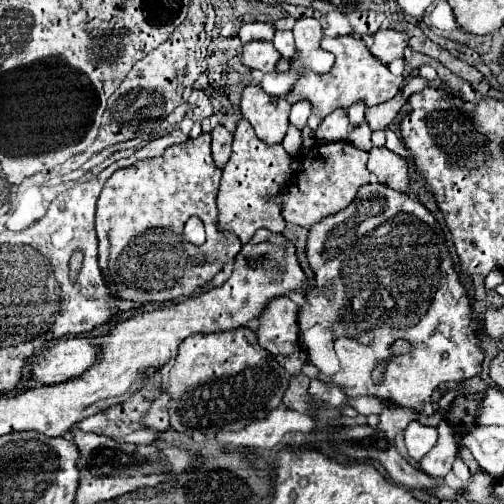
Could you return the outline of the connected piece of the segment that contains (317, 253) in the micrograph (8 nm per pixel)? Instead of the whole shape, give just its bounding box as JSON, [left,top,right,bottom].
[298,184,484,416]

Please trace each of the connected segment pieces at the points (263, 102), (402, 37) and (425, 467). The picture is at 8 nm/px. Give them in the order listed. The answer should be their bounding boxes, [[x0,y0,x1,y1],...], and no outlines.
[[242,86,290,144],[370,30,408,64],[420,422,458,478]]

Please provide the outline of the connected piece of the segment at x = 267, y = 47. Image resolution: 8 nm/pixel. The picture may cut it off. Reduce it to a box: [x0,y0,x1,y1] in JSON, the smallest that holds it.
[242,42,282,72]

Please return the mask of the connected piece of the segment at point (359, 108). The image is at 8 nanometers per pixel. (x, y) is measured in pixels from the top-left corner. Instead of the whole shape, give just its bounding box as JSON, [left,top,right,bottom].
[348,102,366,126]

